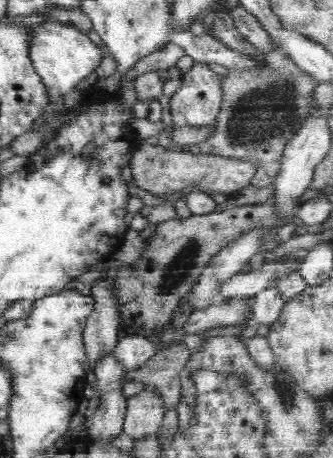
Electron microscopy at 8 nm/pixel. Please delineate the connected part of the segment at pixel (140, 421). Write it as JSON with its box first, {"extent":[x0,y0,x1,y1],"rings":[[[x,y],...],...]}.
{"extent":[125,388,166,441],"rings":[[[145,388],[126,401],[125,433],[134,441],[159,433],[165,412],[166,406],[160,393]]]}

